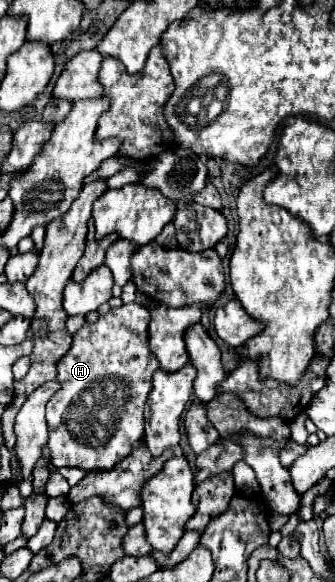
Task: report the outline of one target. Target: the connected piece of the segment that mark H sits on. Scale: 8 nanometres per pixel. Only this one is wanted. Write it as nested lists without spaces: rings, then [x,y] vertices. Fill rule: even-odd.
[[[122,304],[120,308],[110,308],[104,316],[98,318],[96,324],[82,326],[72,336],[70,350],[56,364],[58,374],[56,382],[60,384],[60,392],[52,396],[46,404],[46,422],[48,422],[48,450],[52,456],[52,464],[56,468],[70,466],[90,470],[92,466],[116,466],[128,452],[132,452],[132,444],[140,442],[144,436],[144,404],[148,392],[152,390],[152,374],[158,370],[158,360],[148,350],[148,320],[150,312],[140,304]],[[120,438],[120,452],[112,454],[110,448],[102,448],[94,444],[94,440],[110,440]]]

